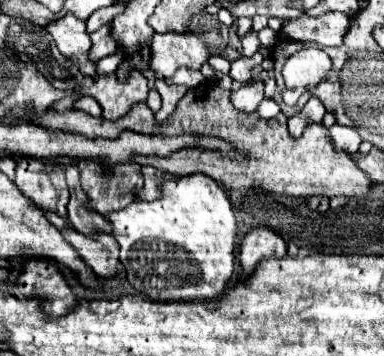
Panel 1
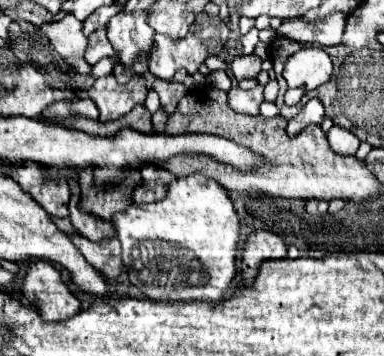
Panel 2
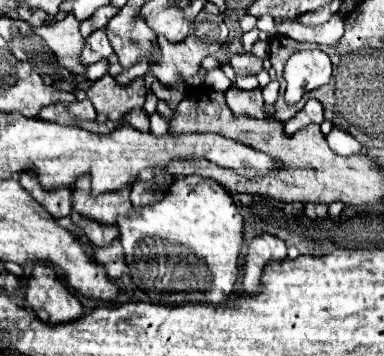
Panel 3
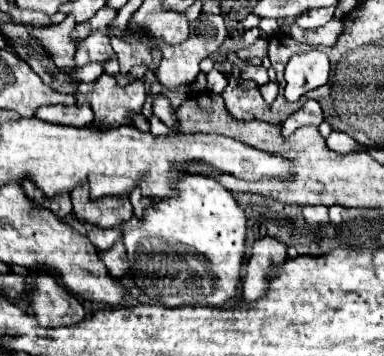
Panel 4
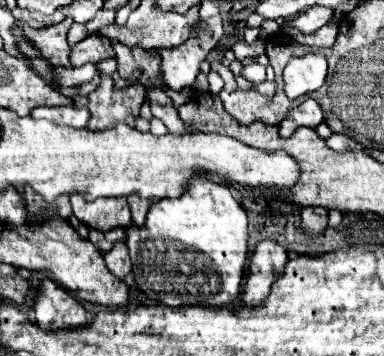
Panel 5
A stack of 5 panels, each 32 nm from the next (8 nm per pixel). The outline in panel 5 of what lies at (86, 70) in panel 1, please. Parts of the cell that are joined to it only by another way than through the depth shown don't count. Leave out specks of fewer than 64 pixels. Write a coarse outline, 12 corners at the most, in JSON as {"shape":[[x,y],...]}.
{"shape":[[68,16],[60,24],[40,30],[18,22],[24,40],[50,66],[70,66],[66,32]]}

